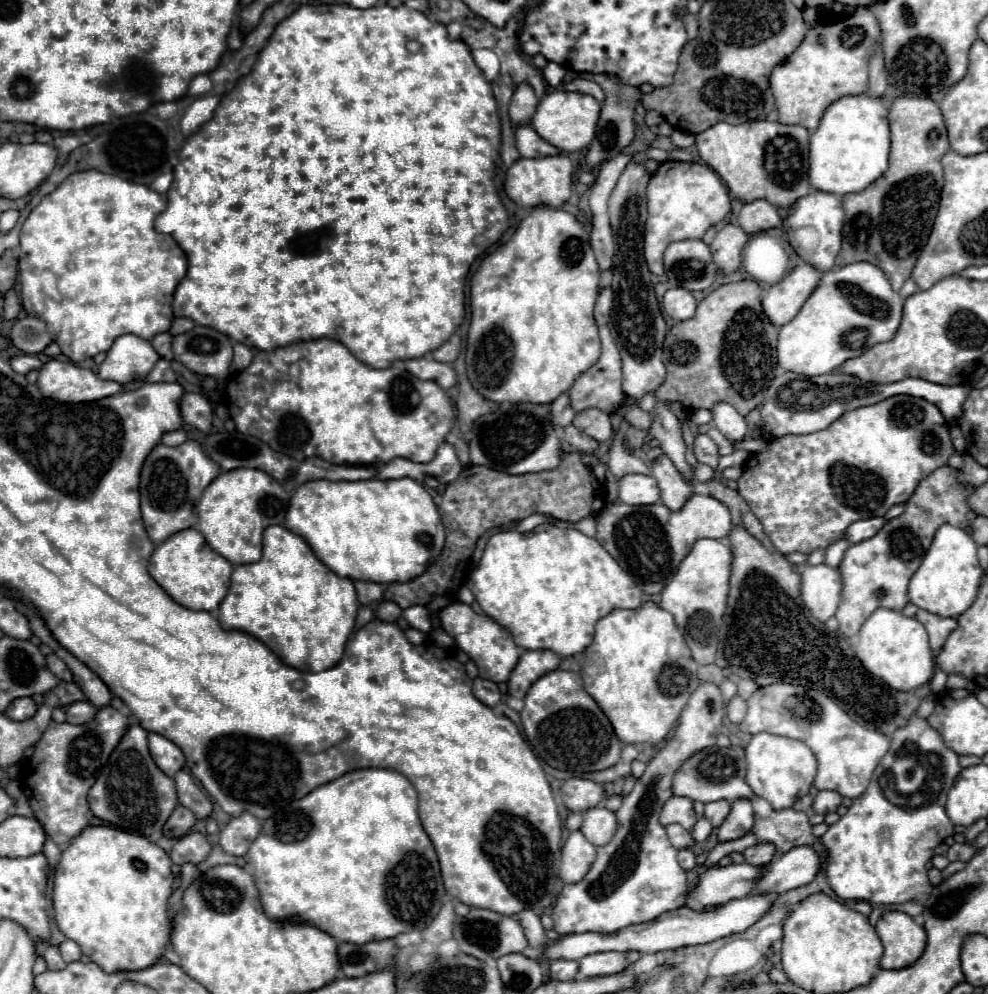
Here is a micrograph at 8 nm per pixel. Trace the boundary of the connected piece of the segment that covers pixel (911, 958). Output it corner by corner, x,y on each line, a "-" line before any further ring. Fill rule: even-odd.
885,911
875,925
885,947
881,957
883,969
901,969
915,963
927,943
927,933
903,911

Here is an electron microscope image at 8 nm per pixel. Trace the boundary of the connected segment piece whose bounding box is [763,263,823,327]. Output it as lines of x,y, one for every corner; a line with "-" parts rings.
801,263
775,283
763,297
763,311
771,323
777,327
789,323
799,313
799,307
809,299
811,291
815,291
821,275
823,273
815,271
809,263

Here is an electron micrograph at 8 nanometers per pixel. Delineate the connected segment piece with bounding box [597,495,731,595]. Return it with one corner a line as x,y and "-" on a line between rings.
693,495
687,507
673,513
661,503
631,507
625,503
605,505
597,521
597,541
609,551
609,555
643,587
647,595
659,593
677,573
679,563
689,553
697,539
711,537
723,539
731,531
729,509
711,495

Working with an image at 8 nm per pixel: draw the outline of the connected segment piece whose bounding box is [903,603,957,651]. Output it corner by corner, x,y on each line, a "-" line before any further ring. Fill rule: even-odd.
909,603
905,609
903,609
903,615
907,617
913,617
913,619
919,619
923,623
923,627
927,629
929,633
929,643
931,643
931,649
933,651
939,651
945,643
945,639
949,637
949,633
957,627
957,621
955,619
945,619
945,617
939,617
939,615
933,615
929,611
923,611
919,607
915,607
913,603

